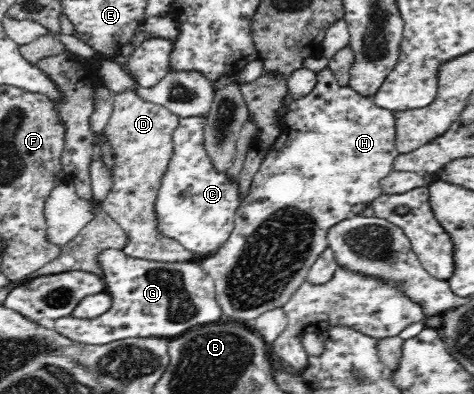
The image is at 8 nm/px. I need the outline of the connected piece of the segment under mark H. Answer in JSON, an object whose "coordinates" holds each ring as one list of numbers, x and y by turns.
{"coordinates":[[328,68,317,72,317,82,315,82,315,88,305,94,303,98,295,101,293,106,286,112,283,118,283,126,281,134,273,144,271,150,265,154,263,162,260,164,260,168,253,178,249,192,247,196,242,200,240,207,235,213,235,221,233,232,227,242,218,248,215,253,204,256,199,259,199,263,203,270,213,278,216,284,216,299,217,303,221,305,223,316,226,316,229,321,239,322,244,325,250,325,255,318,259,318,264,312,269,312,273,308,282,308,289,298,295,294,295,290,305,282,307,273,316,260,321,256,321,252,325,252,325,248,328,246,327,230,331,226,335,226,337,222,341,222,353,216,352,209,359,204,369,204,373,202,378,196,383,195,381,188,381,180,386,178,393,170,392,166,395,158,399,154,396,149,396,122,394,118,394,112,387,109,382,109,373,102,372,97,365,96,353,91,349,85,341,86,337,82,335,75]]}

